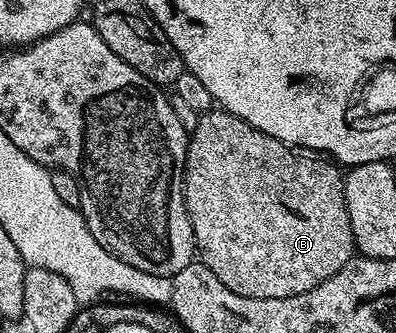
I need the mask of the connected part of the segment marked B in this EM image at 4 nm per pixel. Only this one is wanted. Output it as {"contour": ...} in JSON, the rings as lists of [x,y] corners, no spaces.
{"contour":[[[225,110],[201,113],[196,130],[189,133],[188,136],[186,175],[182,177],[182,193],[186,203],[186,213],[194,231],[194,247],[201,263],[207,264],[212,270],[212,274],[216,274],[216,278],[220,278],[220,282],[224,282],[224,286],[228,286],[228,290],[232,290],[244,298],[292,298],[296,294],[304,294],[308,290],[320,286],[320,282],[332,278],[332,274],[339,272],[347,262],[354,259],[356,249],[352,222],[348,218],[348,206],[344,194],[345,185],[343,169],[337,163],[326,158],[319,158],[314,154],[303,154],[291,145],[284,143],[283,140],[272,138],[272,134],[264,134],[264,130],[256,130],[256,126],[244,122],[244,118],[236,118],[236,114]]]}

